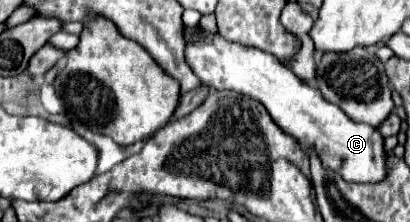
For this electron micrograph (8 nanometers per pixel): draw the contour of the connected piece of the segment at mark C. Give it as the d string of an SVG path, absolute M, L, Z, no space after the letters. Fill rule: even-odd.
M185 26L183 36L185 60L203 84L217 90L233 90L261 102L271 118L287 134L299 140L303 150L313 146L319 152L323 166L341 172L347 182L379 182L385 178L383 136L373 126L347 118L339 106L323 100L317 88L301 82L287 66L275 60L275 56L259 48L235 44L219 36L219 32L205 32L197 26Z

